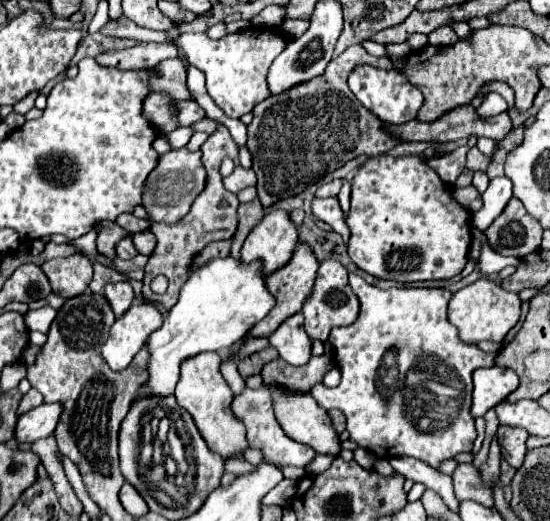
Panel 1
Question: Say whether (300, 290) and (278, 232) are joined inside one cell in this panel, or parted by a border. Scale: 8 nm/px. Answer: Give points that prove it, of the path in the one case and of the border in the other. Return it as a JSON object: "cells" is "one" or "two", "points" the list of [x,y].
{"cells":"two","points":[[265,278],[284,267],[284,265],[287,265],[299,244]]}

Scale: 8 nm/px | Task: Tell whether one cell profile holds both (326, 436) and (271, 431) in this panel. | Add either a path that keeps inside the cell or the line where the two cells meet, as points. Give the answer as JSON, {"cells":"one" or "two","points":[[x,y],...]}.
{"cells":"two","points":[[269,388],[272,394],[275,416],[284,433],[291,437],[292,441],[308,445],[317,454]]}

